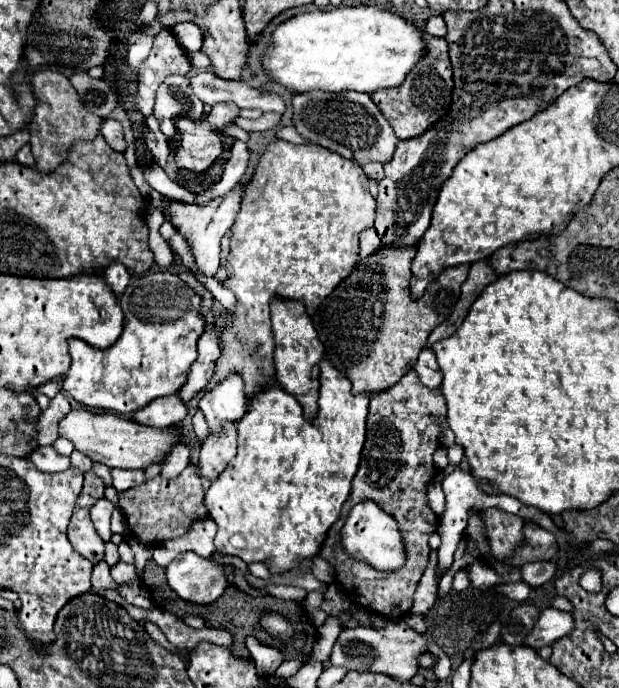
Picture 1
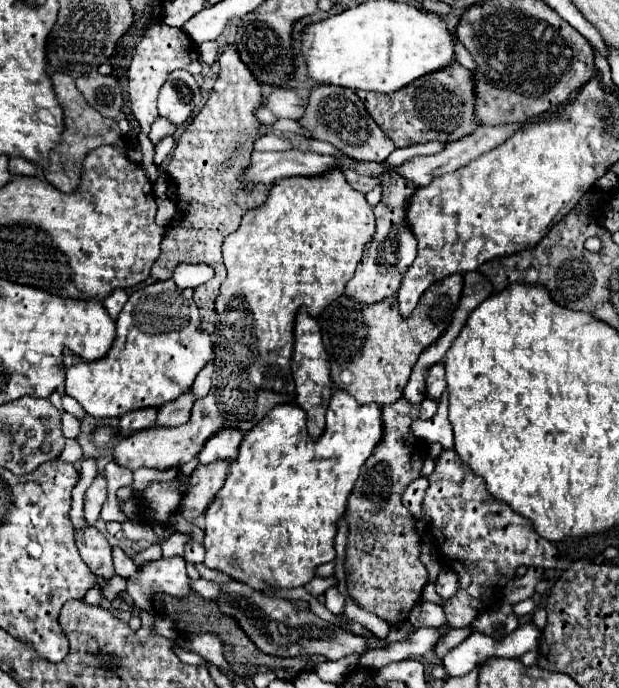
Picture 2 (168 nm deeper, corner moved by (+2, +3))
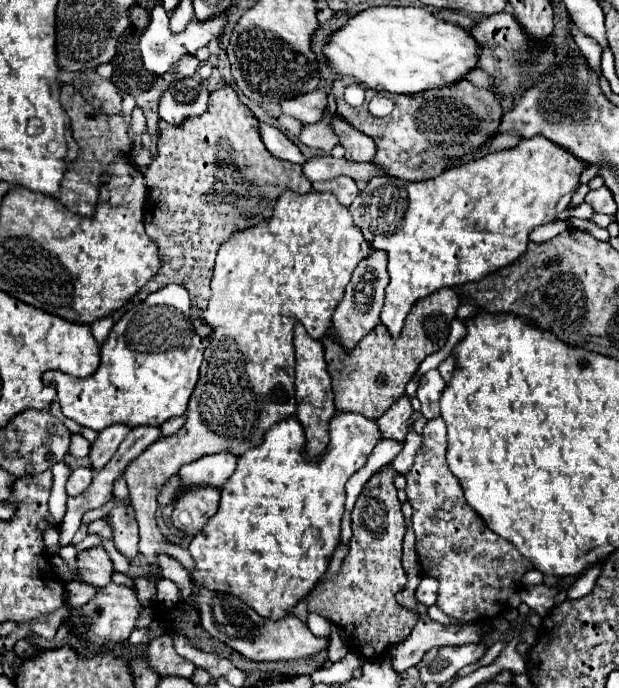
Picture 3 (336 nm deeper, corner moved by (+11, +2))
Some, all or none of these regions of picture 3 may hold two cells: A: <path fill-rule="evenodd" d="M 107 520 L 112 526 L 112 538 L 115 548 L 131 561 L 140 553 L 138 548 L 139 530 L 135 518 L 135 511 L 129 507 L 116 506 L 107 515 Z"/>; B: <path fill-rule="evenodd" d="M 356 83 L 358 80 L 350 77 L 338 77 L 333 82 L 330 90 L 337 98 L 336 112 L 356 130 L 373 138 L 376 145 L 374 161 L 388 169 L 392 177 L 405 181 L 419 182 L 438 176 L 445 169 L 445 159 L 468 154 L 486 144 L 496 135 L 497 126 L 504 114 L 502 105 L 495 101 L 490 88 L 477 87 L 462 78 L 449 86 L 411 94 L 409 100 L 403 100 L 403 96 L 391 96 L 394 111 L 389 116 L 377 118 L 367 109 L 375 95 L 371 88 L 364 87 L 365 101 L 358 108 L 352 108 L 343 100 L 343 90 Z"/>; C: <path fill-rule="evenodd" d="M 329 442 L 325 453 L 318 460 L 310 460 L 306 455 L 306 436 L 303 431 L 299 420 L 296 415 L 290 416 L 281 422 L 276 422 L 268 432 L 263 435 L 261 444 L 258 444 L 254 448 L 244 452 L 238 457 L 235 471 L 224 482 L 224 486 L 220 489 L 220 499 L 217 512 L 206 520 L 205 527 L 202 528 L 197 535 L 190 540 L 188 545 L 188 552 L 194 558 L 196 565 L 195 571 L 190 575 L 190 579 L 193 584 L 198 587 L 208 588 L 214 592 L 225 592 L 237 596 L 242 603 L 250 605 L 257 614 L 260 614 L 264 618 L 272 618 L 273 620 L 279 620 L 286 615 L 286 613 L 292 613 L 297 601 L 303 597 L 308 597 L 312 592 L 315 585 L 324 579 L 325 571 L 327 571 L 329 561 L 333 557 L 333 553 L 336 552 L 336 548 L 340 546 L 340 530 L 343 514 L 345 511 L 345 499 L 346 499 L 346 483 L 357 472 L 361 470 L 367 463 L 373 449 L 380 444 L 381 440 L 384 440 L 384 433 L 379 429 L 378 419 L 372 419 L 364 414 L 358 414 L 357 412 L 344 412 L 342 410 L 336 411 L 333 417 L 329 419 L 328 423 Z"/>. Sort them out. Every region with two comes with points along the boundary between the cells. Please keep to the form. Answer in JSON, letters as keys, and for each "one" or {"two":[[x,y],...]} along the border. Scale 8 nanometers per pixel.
{"A":"one","B":"one","C":"one"}

